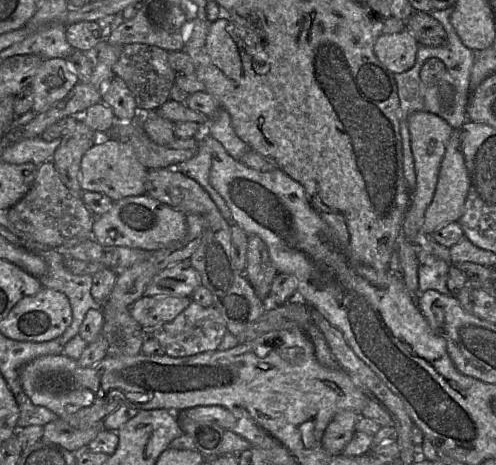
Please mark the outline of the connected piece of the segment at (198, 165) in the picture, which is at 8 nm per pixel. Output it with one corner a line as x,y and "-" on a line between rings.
199,127
199,133
196,134
198,149
196,154
189,160
181,162
174,168
184,175
194,179
211,197
217,205
222,216
231,225
234,223
230,209
225,200
218,194
210,183
210,169
212,164
211,148
206,143
205,129

